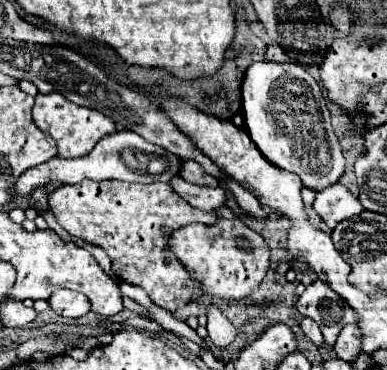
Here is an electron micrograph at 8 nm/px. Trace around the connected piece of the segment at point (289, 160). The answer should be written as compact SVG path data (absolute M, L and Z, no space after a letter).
M257 61L247 69L241 91L247 133L269 163L299 175L301 185L313 191L327 189L343 177L345 157L331 127L327 101L305 67Z

